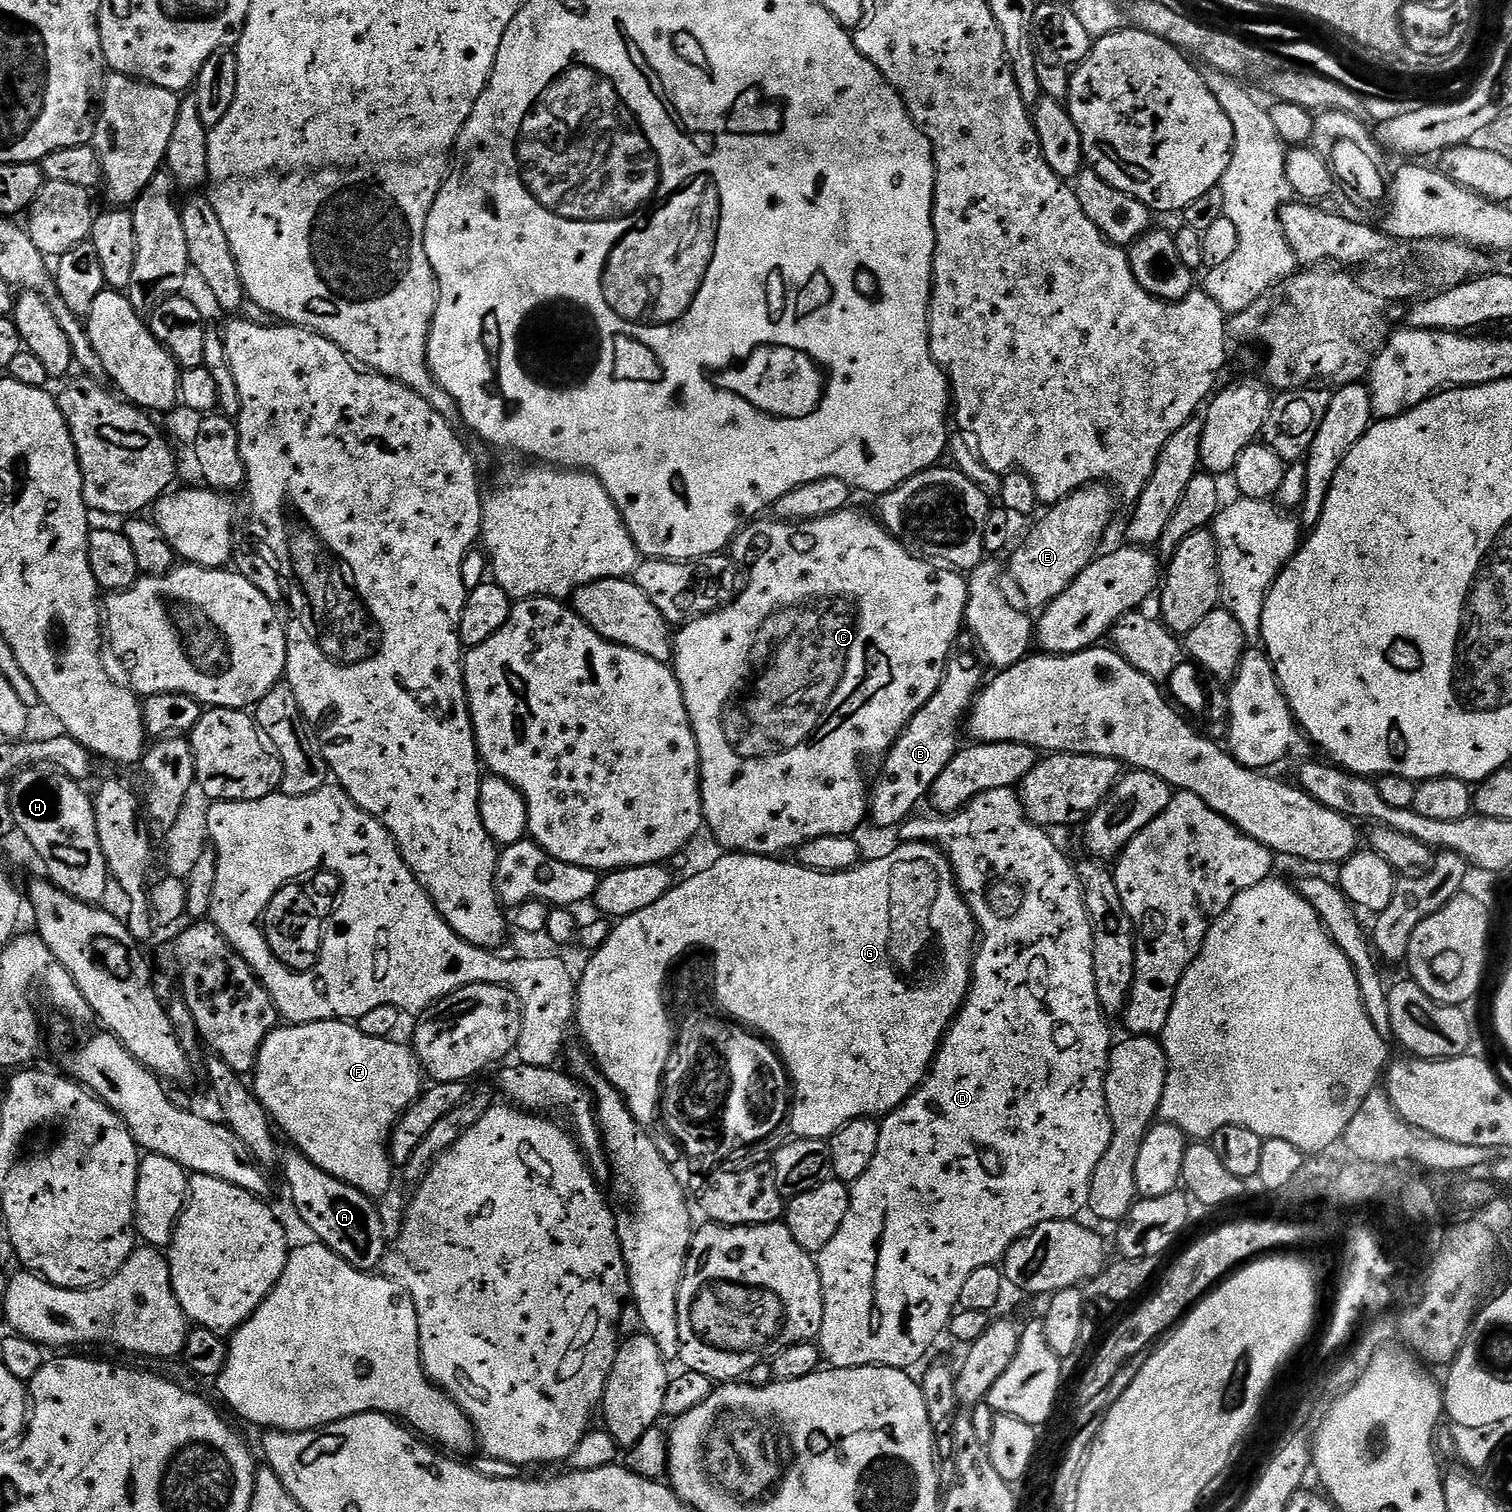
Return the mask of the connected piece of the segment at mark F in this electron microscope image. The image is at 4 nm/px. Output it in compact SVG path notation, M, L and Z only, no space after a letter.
M323 1020L322 1022L310 1022L309 1024L293 1024L291 1026L277 1026L273 1032L269 1032L268 1037L262 1042L256 1058L254 1075L250 1080L251 1087L257 1099L260 1100L261 1106L265 1108L271 1117L271 1123L277 1129L281 1128L286 1135L292 1139L291 1143L318 1170L362 1190L366 1195L373 1198L380 1198L380 1195L387 1190L392 1184L392 1171L394 1165L390 1155L390 1137L395 1129L396 1123L400 1120L400 1115L419 1098L422 1091L420 1076L422 1080L422 1069L420 1062L416 1058L416 1053L407 1043L399 1044L395 1038L384 1039L382 1037L370 1037L364 1034L355 1023L346 1020Z

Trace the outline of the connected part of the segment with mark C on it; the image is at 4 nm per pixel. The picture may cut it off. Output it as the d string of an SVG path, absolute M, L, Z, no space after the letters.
M849 506L840 512L835 512L829 516L822 518L814 518L813 520L777 520L775 518L757 518L744 525L736 534L736 539L730 545L730 555L737 565L745 566L748 564L748 572L746 568L746 583L741 587L737 597L731 604L723 605L716 609L715 612L699 616L697 620L689 620L675 633L672 642L672 659L670 667L676 674L676 681L682 692L682 698L686 702L686 714L690 718L690 726L694 730L694 738L698 742L698 758L700 759L700 797L702 798L702 810L704 811L704 823L707 831L712 831L712 836L721 844L721 849L727 850L729 853L746 852L750 856L770 856L773 858L783 857L785 854L791 853L800 845L810 842L814 838L822 838L823 836L847 836L855 833L856 827L859 826L870 812L870 784L864 781L864 772L860 769L860 759L863 756L883 757L884 753L891 748L893 742L902 734L902 730L910 722L910 718L914 718L914 714L918 714L918 710L922 710L922 706L926 706L926 702L930 702L930 698L934 698L934 694L938 690L938 686L942 682L942 678L946 674L946 669L950 657L953 655L952 647L956 644L956 639L960 636L960 628L965 627L964 611L968 605L968 581L959 571L953 570L947 566L941 566L939 563L931 560L925 560L911 552L884 529L883 524L875 515L867 516L864 512L855 512L855 507Z

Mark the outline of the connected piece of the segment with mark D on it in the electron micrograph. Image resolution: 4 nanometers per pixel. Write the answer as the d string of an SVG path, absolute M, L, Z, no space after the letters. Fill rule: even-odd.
M999 788L998 790L986 790L984 794L978 794L966 807L960 809L959 812L951 814L931 814L932 816L920 816L909 818L899 825L898 833L899 839L904 842L931 842L937 845L945 858L948 860L949 866L952 868L953 874L956 876L956 884L960 888L960 895L968 902L969 908L972 909L972 914L976 918L978 925L978 947L974 952L974 959L972 962L972 980L968 989L968 996L964 999L964 1004L960 1007L958 1013L952 1020L952 1025L948 1027L948 1033L944 1035L944 1040L940 1043L940 1048L936 1052L935 1059L932 1061L931 1068L928 1069L928 1074L924 1080L917 1086L916 1091L904 1099L904 1103L897 1106L894 1111L889 1112L887 1116L879 1121L880 1133L878 1134L878 1150L874 1150L874 1159L871 1160L870 1166L866 1166L866 1174L862 1174L862 1178L858 1178L850 1186L848 1194L848 1209L846 1210L846 1218L842 1218L842 1226L838 1226L838 1232L834 1234L834 1238L830 1238L830 1242L826 1242L826 1246L815 1257L816 1269L820 1275L822 1282L822 1298L824 1299L824 1309L822 1310L822 1330L818 1337L818 1347L820 1355L833 1368L861 1368L862 1366L882 1366L883 1368L903 1368L905 1370L912 1370L912 1367L927 1354L932 1348L932 1343L941 1335L945 1335L948 1323L952 1317L952 1313L958 1308L958 1293L961 1292L962 1286L966 1283L966 1277L974 1274L974 1270L978 1270L978 1266L990 1266L991 1264L999 1265L1005 1254L1008 1253L1008 1248L1012 1245L1019 1236L1024 1236L1032 1228L1036 1228L1042 1222L1050 1222L1051 1220L1076 1220L1079 1217L1079 1212L1082 1213L1088 1207L1088 1199L1090 1198L1090 1182L1094 1174L1094 1166L1098 1166L1098 1161L1102 1159L1102 1154L1106 1154L1106 1146L1110 1146L1110 1138L1112 1137L1112 1123L1110 1122L1110 1114L1106 1106L1106 1098L1104 1097L1104 1075L1108 1069L1108 1054L1114 1047L1114 1039L1108 1033L1108 1024L1110 1024L1109 1017L1104 1015L1100 1009L1098 1002L1098 994L1094 990L1094 954L1092 953L1092 923L1086 914L1086 906L1084 905L1084 895L1082 894L1082 886L1078 882L1078 874L1076 873L1073 861L1068 861L1066 857L1060 853L1060 848L1051 840L1049 833L1045 829L1038 827L1037 824L1032 824L1028 820L1028 815L1024 812L1024 807L1020 804L1019 795L1011 788ZM990 871L1011 872L1012 876L1018 878L1018 882L1023 887L1023 900L1020 904L1020 909L1017 910L1013 916L1002 918L994 918L991 912L987 912L986 907L980 900L980 888L983 888L983 882L986 874Z

